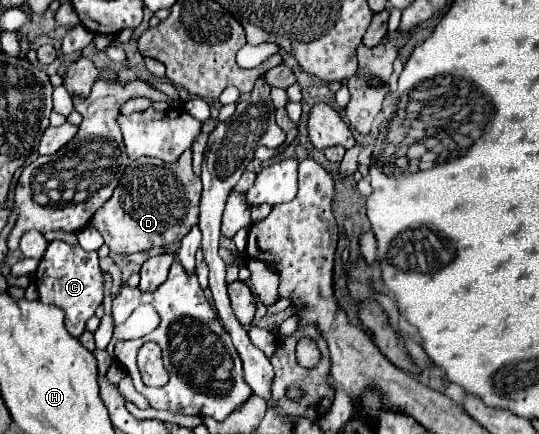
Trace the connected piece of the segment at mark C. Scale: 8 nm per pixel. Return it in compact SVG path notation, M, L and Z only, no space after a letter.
M52 240L36 270L36 288L42 304L54 304L64 310L66 328L78 338L84 332L88 318L92 318L96 308L102 305L102 276L96 252L84 252L78 244L70 246L62 240Z

